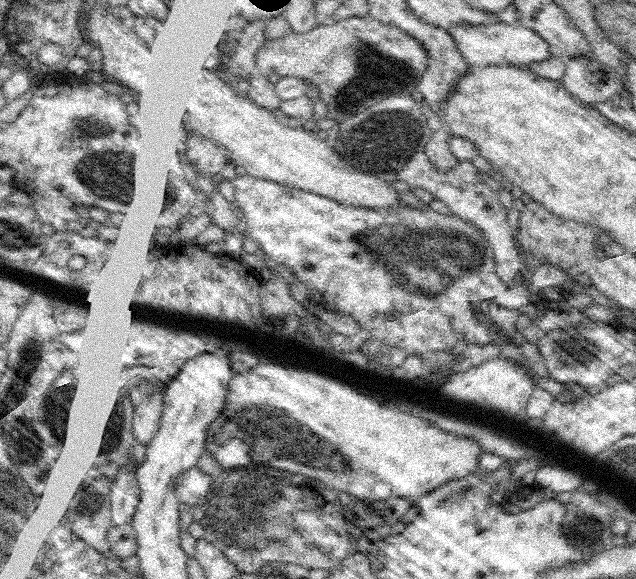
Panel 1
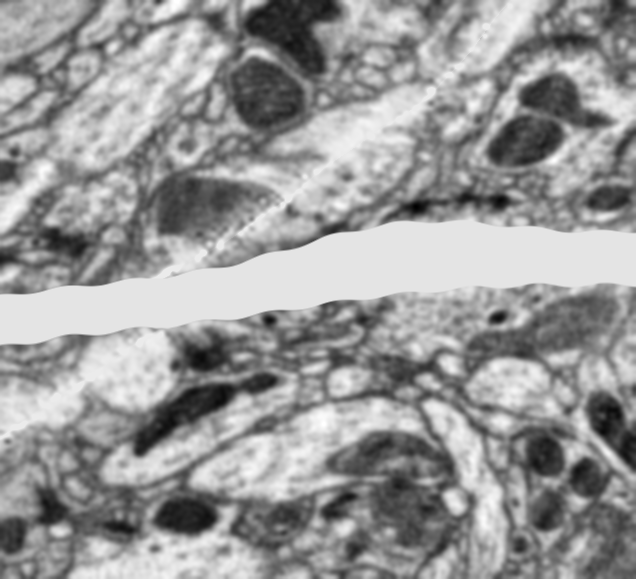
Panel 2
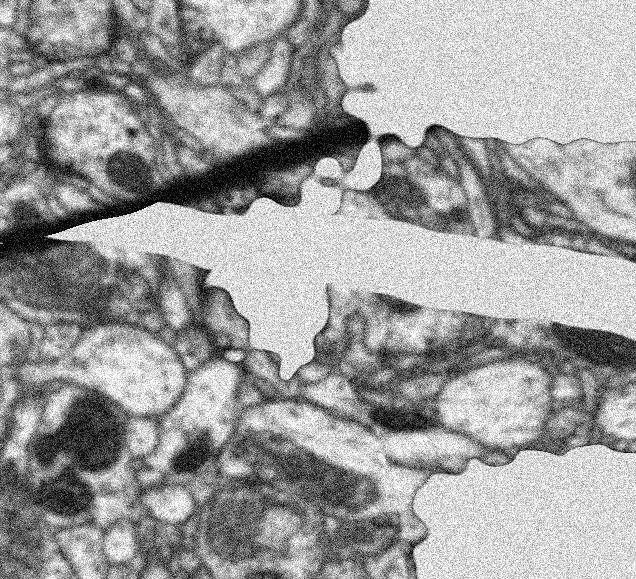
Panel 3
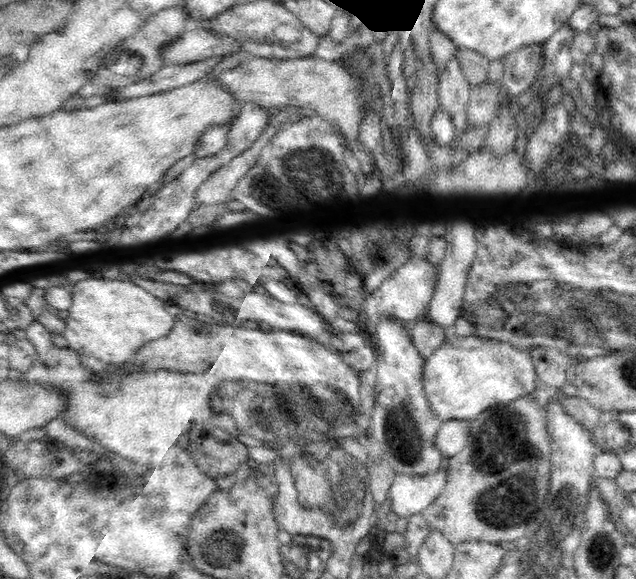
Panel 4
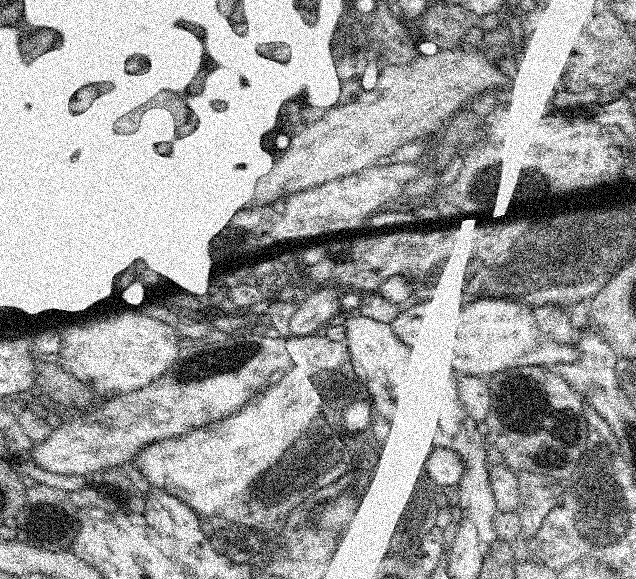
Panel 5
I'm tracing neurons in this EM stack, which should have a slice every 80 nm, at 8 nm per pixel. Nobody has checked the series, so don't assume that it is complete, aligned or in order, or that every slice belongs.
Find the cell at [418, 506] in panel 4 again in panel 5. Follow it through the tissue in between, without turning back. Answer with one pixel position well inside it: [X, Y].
[445, 467]

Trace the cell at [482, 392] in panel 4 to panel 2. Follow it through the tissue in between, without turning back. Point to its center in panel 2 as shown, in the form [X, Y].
[521, 386]

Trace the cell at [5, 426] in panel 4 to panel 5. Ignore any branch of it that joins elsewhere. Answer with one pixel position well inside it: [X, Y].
[210, 382]

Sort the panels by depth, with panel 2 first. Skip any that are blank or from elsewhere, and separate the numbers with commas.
2, 1, 5, 3, 4

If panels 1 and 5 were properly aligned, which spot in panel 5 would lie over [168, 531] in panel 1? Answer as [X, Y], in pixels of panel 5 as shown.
[468, 510]

